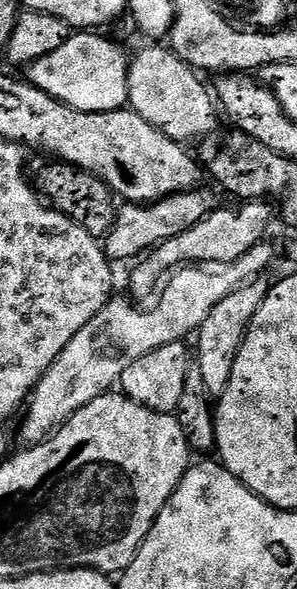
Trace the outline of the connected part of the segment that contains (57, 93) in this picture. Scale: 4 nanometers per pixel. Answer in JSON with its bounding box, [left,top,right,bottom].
[29,30,130,112]

